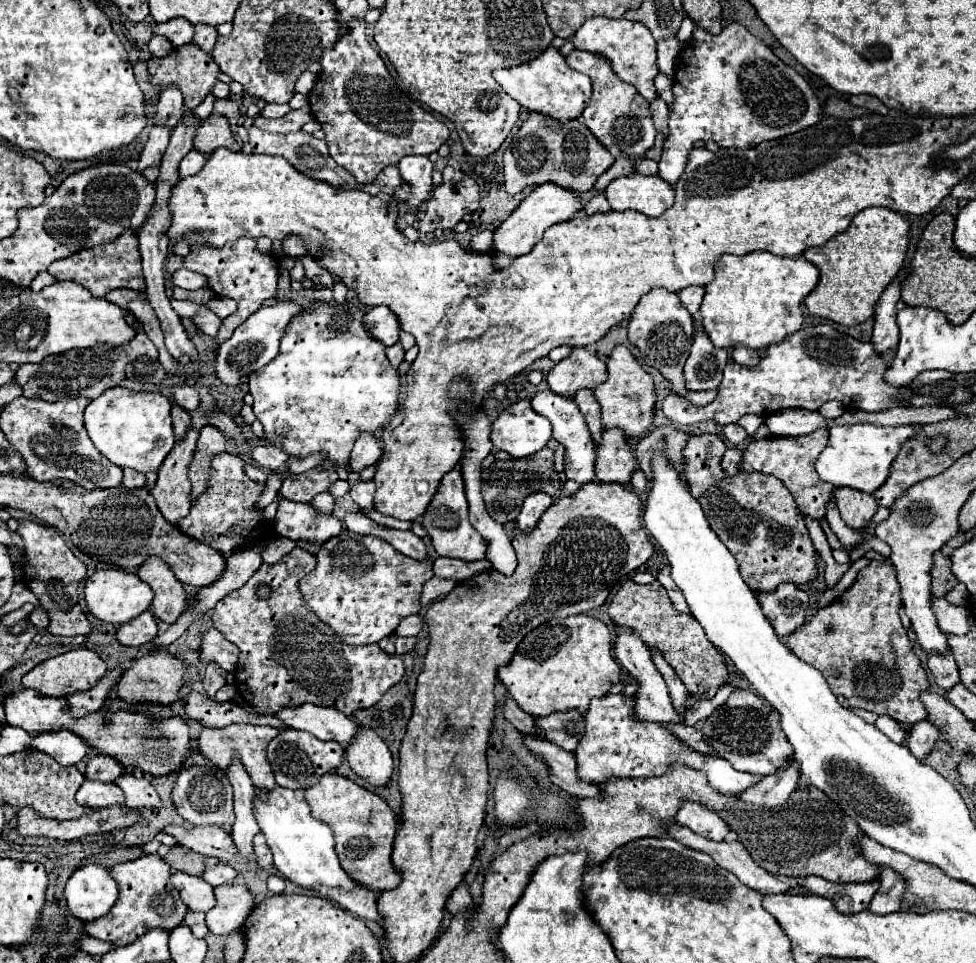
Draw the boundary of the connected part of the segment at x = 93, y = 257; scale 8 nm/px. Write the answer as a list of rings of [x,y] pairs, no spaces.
[[[125,230],[119,238],[109,240],[105,244],[97,244],[93,248],[79,250],[73,256],[55,260],[49,266],[49,274],[57,280],[71,280],[85,286],[89,292],[97,296],[105,296],[109,290],[115,288],[131,288],[137,292],[145,292],[145,276],[141,270],[141,256],[137,248],[137,234],[133,230]]]

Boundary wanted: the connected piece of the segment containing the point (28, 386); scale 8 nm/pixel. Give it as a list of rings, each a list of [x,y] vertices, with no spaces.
[[[137,328],[137,336],[129,344],[115,348],[113,352],[93,352],[89,348],[79,348],[79,350],[75,348],[61,356],[47,356],[45,360],[41,360],[41,364],[19,366],[19,370],[15,372],[15,380],[23,388],[25,398],[41,398],[47,402],[57,402],[67,396],[71,398],[85,396],[93,400],[101,396],[107,388],[117,386],[121,380],[125,380],[125,366],[133,362],[137,356],[157,358],[157,348],[147,338],[143,328]]]

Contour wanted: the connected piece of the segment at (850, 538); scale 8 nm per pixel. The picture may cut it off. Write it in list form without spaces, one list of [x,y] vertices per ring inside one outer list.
[[[831,502],[829,508],[827,508],[827,522],[829,522],[831,530],[837,534],[839,542],[841,542],[845,548],[853,548],[853,546],[857,546],[857,544],[865,538],[865,532],[863,532],[863,530],[853,530],[851,526],[847,526],[847,524],[841,520],[835,502]]]

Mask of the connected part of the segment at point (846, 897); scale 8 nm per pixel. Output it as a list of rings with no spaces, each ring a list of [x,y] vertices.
[[[807,876],[805,888],[811,894],[829,898],[839,912],[859,912],[865,910],[875,896],[879,882],[863,882],[863,884],[833,884],[819,876]]]

